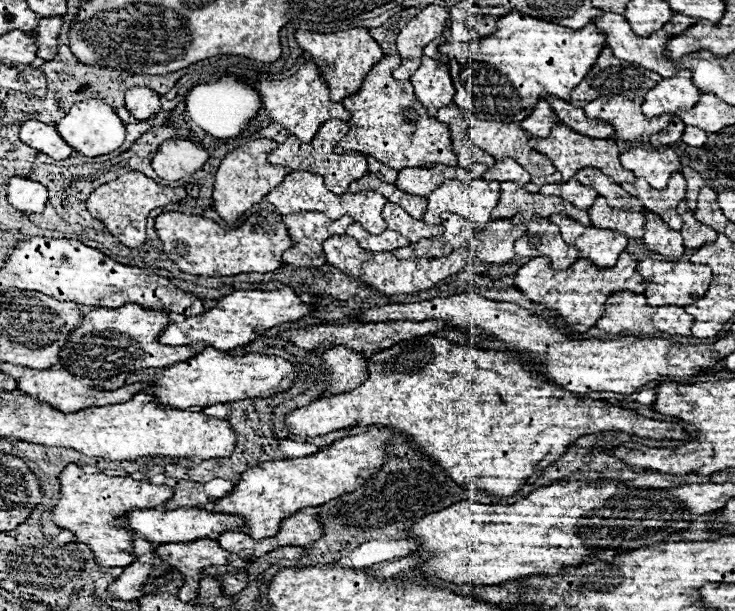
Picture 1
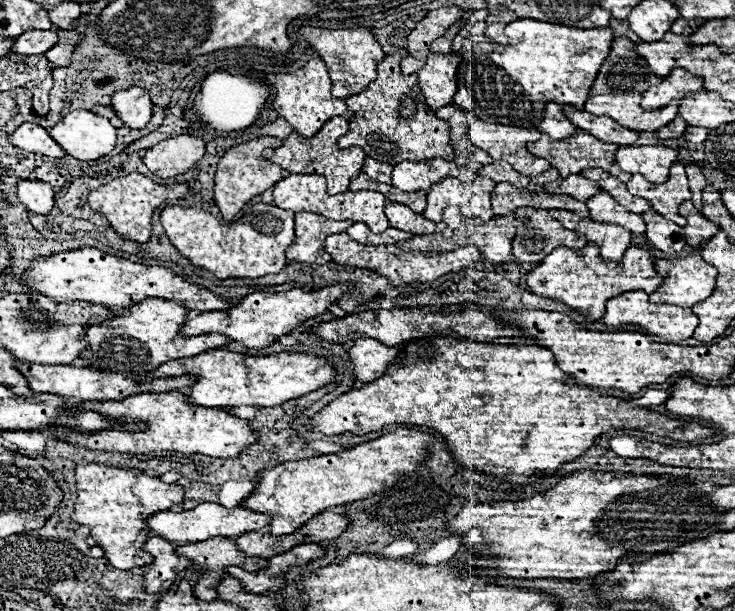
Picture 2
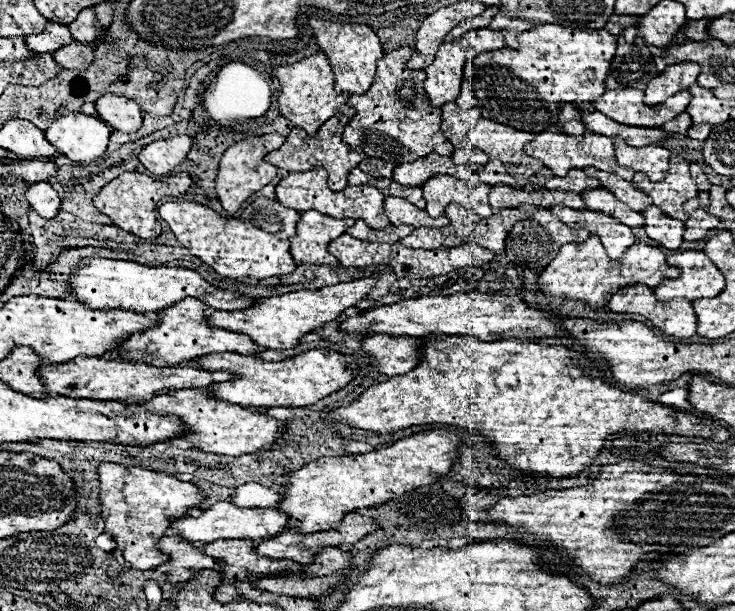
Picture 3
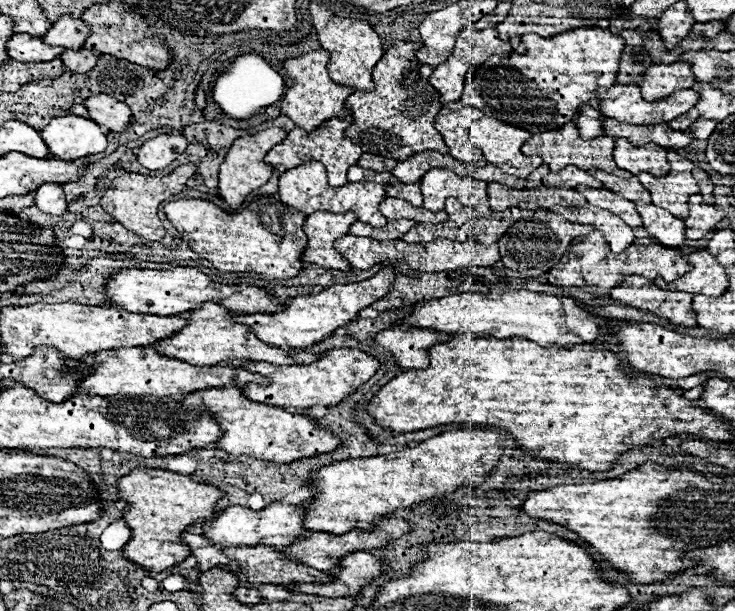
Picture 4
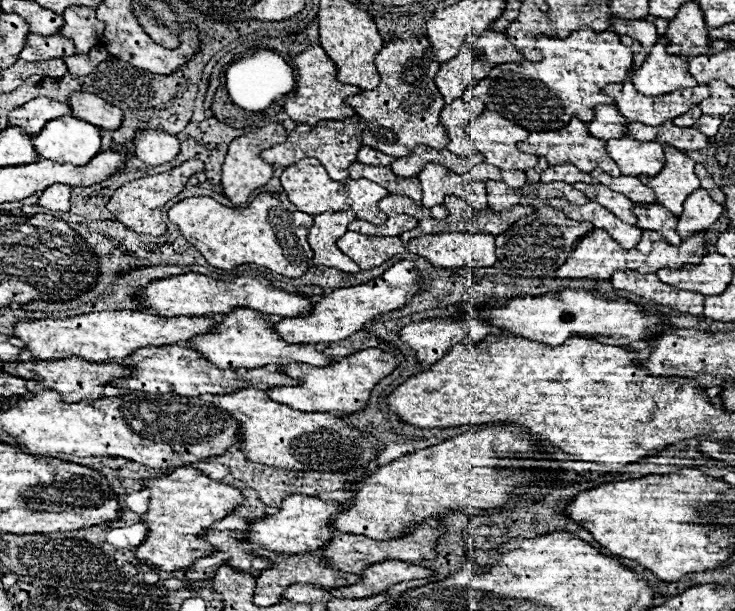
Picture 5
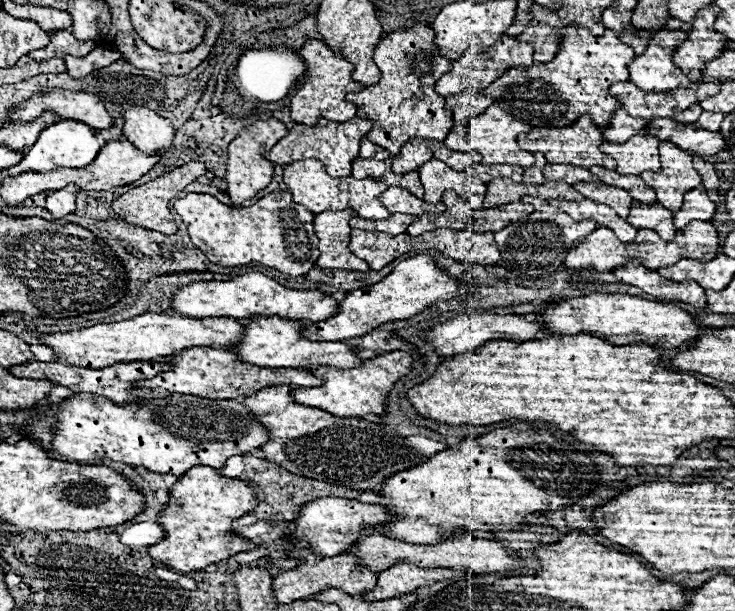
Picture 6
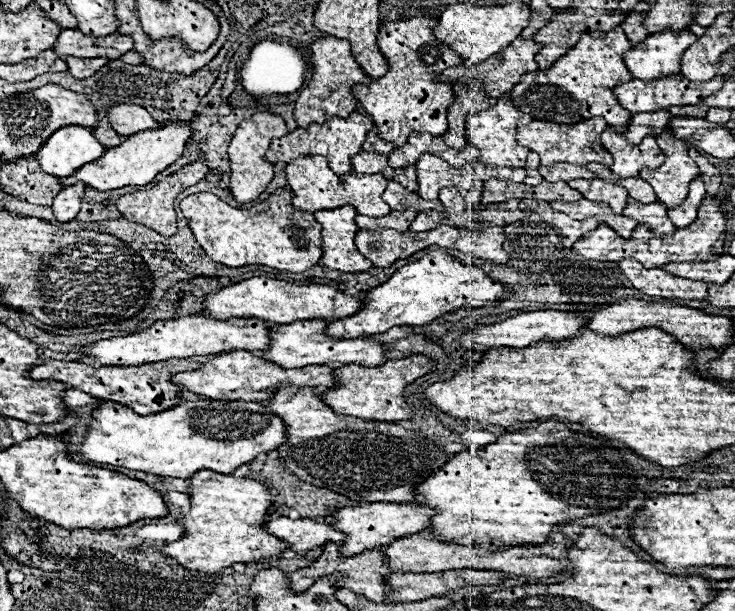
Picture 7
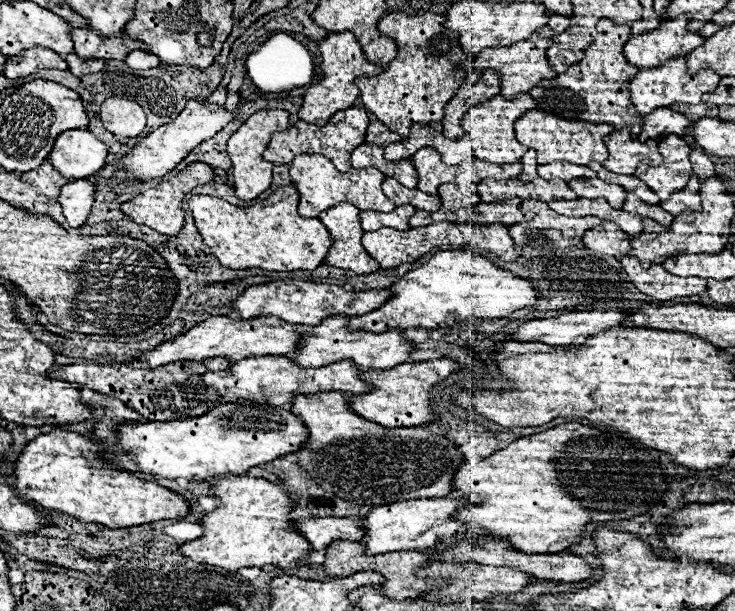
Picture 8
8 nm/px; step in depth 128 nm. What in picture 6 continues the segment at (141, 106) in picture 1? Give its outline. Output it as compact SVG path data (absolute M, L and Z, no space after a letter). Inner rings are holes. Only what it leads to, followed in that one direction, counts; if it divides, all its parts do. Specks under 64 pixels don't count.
M60 88L32 96L16 112L10 114L10 122L34 120L44 110L54 110L60 116L60 120L80 120L92 128L102 128L102 130L112 128L112 116L108 114L106 106L100 102L98 96Z

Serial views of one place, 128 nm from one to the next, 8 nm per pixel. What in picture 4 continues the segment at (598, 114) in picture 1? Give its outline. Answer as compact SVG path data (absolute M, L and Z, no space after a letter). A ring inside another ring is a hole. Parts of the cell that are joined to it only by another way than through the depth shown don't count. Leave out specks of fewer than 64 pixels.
M614 84L608 90L600 90L598 94L598 108L600 112L604 112L604 116L608 118L616 118L620 122L626 124L638 124L638 126L654 126L654 124L664 124L674 120L676 116L688 112L694 108L694 104L698 102L700 94L694 92L692 88L678 90L668 96L668 100L656 100L656 102L646 102L640 96L640 88L636 84Z

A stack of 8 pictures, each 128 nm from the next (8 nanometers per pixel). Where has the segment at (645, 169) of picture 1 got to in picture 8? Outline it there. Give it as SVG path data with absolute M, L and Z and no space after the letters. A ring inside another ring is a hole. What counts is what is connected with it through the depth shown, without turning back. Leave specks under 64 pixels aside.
M612 132L604 136L604 144L608 148L608 160L602 164L606 170L614 174L634 174L640 164L660 166L664 160L658 152L656 140L634 140L628 132Z

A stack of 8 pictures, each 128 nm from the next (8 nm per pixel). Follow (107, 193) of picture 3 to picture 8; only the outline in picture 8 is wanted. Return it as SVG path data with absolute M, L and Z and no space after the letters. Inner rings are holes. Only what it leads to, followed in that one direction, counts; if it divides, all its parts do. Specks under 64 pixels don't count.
M194 162L194 164L188 164L182 172L178 172L174 178L170 178L168 182L160 182L156 188L150 188L146 192L142 192L140 196L124 202L120 206L120 210L130 218L134 220L136 224L144 224L160 234L166 234L166 236L176 236L182 226L184 226L184 208L182 208L182 198L196 186L202 186L202 184L208 184L210 180L214 178L214 170L212 166L204 164L204 162Z

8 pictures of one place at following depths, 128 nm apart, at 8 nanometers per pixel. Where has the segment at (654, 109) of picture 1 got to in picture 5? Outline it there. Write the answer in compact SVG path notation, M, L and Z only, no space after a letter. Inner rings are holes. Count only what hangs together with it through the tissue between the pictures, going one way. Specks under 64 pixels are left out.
M662 36L650 50L644 64L632 74L632 84L644 96L662 96L680 88L694 88L698 82L688 72L688 62L666 52L668 40Z

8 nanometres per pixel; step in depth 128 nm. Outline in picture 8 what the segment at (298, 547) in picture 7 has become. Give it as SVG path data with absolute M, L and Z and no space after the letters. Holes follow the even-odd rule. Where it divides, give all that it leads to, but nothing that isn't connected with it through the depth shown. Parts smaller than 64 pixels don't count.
M326 516L326 518L304 518L296 520L294 530L300 532L314 550L322 550L334 540L352 540L358 542L364 536L364 528L358 516L350 518L336 518L336 516Z

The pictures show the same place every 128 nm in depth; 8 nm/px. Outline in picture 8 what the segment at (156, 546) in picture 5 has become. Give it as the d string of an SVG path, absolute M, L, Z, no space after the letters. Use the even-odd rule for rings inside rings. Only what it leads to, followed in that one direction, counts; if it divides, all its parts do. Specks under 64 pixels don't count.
M216 476L212 480L214 498L220 500L220 508L202 514L200 524L204 536L186 542L178 548L180 554L228 572L240 568L262 568L264 564L274 564L280 568L296 568L304 556L312 550L304 536L292 532L292 520L288 518L292 510L290 496L278 486L264 478L248 476Z

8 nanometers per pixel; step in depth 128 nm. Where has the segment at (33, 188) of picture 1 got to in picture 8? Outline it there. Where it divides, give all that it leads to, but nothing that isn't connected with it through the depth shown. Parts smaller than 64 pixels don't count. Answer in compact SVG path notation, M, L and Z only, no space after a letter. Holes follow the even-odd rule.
M86 178L68 182L60 188L58 204L62 206L64 216L72 228L78 228L86 222L92 202L94 202L94 198L92 198L94 190L96 190L96 186Z

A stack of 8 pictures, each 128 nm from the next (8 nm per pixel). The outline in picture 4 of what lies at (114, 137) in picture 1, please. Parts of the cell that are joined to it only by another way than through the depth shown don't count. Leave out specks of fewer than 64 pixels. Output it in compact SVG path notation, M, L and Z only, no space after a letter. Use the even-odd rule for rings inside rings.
M58 116L42 130L42 140L60 160L76 160L106 150L106 132L90 118Z

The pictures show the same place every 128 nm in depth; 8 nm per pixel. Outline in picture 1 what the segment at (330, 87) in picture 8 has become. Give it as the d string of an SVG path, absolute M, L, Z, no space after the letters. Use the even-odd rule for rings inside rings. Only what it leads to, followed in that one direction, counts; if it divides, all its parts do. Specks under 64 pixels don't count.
M306 62L296 74L292 74L286 80L272 80L272 82L266 80L266 82L260 82L256 86L256 92L260 94L262 110L272 118L272 122L284 126L292 136L296 136L302 142L312 140L316 136L318 128L326 120L340 118L340 120L348 122L348 118L350 118L348 110L340 102L336 102L336 104L330 102L328 86L320 78L314 62Z

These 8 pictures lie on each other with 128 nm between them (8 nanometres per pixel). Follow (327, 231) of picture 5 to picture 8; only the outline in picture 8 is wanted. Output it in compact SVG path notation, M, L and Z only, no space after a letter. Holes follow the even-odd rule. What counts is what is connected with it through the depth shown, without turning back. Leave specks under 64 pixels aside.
M336 204L318 216L326 224L332 238L332 248L326 254L324 264L352 270L356 274L372 274L380 266L360 244L360 232L364 230L358 214L360 210L352 204Z

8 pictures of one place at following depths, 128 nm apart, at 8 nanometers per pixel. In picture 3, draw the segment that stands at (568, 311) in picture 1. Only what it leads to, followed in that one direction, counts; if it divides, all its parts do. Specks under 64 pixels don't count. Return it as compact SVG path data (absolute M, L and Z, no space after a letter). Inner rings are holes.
M590 236L584 242L572 242L564 244L558 252L558 256L544 268L544 272L538 278L538 290L544 292L546 296L556 296L556 298L568 298L568 300L578 300L584 302L590 308L604 308L610 300L612 294L616 294L620 288L630 286L630 284L646 284L648 288L660 286L664 278L678 278L678 270L666 264L666 256L662 250L648 246L648 244L632 244L624 252L622 258L612 260L604 252L600 238Z

